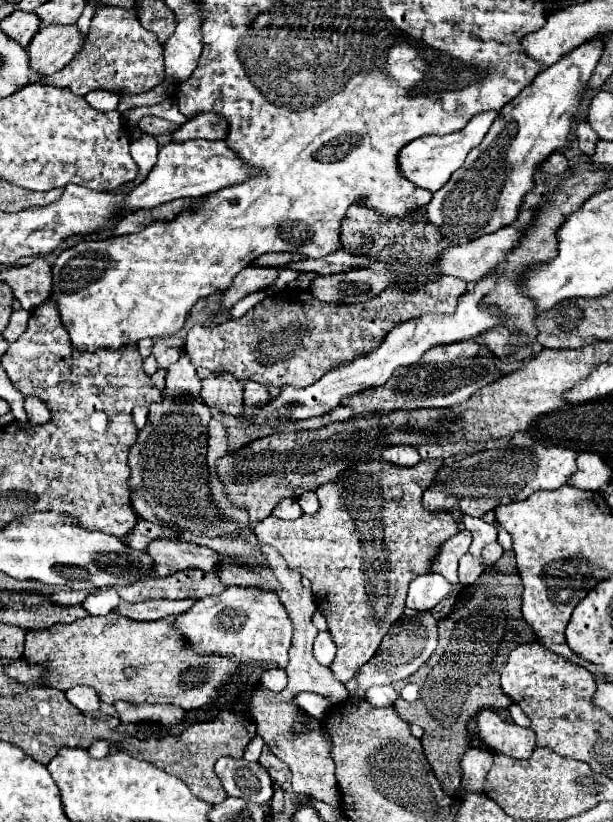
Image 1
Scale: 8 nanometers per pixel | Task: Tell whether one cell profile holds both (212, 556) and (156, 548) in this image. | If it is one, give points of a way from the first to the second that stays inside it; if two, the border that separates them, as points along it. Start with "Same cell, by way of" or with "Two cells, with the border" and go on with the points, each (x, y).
Same cell, by way of (206, 560)

